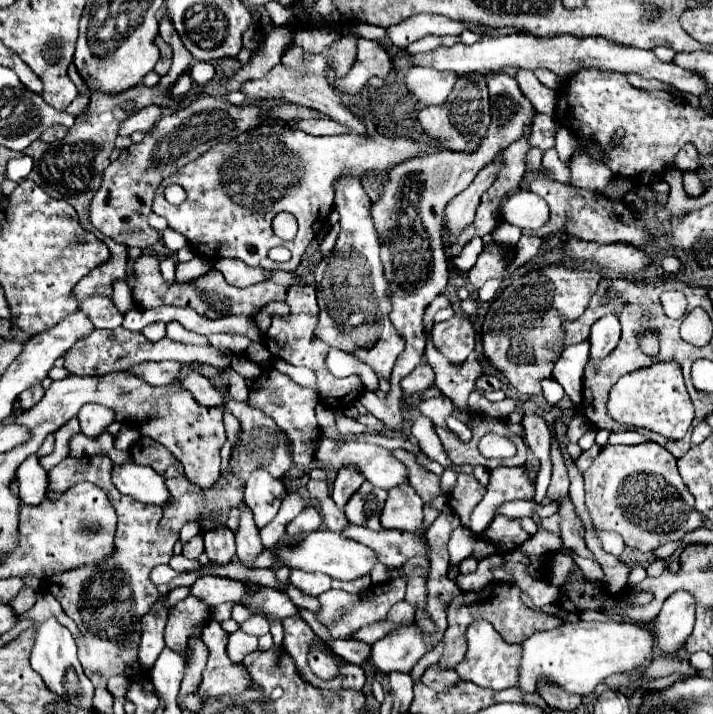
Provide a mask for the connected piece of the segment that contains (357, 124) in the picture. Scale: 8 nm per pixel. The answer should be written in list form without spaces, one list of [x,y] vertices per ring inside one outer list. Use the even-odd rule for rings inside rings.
[[[325,26],[301,28],[295,33],[293,39],[293,42],[303,49],[303,59],[296,70],[290,70],[288,66],[284,66],[280,62],[272,70],[268,70],[262,78],[246,80],[242,84],[242,92],[248,94],[248,96],[252,96],[252,98],[262,98],[262,100],[282,100],[284,98],[286,102],[294,102],[294,104],[300,104],[300,106],[316,108],[320,112],[326,112],[332,120],[344,124],[350,132],[354,132],[354,134],[366,134],[364,124],[342,104],[340,96],[328,86],[328,82],[324,78],[324,70],[326,70],[324,50],[328,50],[334,44],[336,38],[340,38],[340,32],[336,32],[333,28],[326,28]]]

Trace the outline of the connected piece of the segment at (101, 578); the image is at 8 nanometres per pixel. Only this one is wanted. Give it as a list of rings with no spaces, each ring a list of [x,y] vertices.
[[[84,456],[66,458],[50,470],[48,498],[58,498],[72,484],[88,480],[102,488],[118,514],[116,528],[116,554],[102,562],[82,566],[72,572],[64,572],[46,580],[46,590],[50,590],[62,604],[64,612],[76,622],[82,632],[78,644],[78,658],[86,676],[128,676],[140,678],[148,674],[138,662],[138,642],[140,642],[140,618],[158,600],[160,592],[150,582],[150,572],[158,564],[168,564],[172,558],[172,546],[178,542],[178,534],[160,528],[162,508],[152,504],[142,504],[118,492],[112,484],[112,462],[108,456]]]

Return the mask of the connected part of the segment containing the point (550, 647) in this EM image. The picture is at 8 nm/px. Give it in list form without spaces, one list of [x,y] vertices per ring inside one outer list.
[[[566,622],[554,630],[540,630],[534,632],[530,638],[526,638],[522,644],[522,660],[520,660],[520,674],[518,674],[518,688],[522,692],[536,692],[538,680],[546,678],[548,684],[554,684],[562,688],[568,694],[588,696],[596,690],[598,684],[602,684],[612,674],[630,672],[638,666],[642,666],[646,660],[652,658],[654,638],[648,626],[644,624],[632,624],[632,622]]]

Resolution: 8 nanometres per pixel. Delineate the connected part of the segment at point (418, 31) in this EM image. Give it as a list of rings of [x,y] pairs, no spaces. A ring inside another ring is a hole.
[[[418,14],[418,16],[412,16],[410,20],[396,24],[396,26],[390,26],[388,36],[398,48],[406,48],[410,42],[414,42],[426,34],[456,36],[462,30],[466,30],[466,26],[458,20],[450,20],[450,18],[438,16],[438,14]]]

